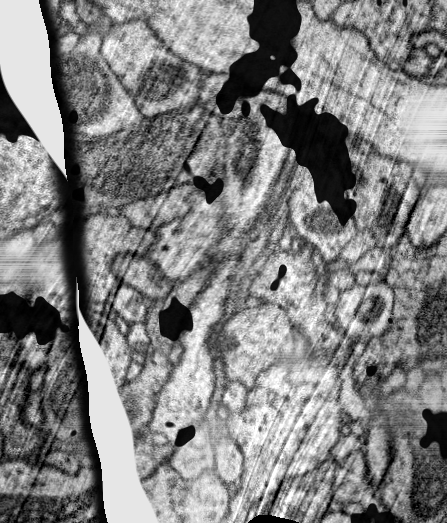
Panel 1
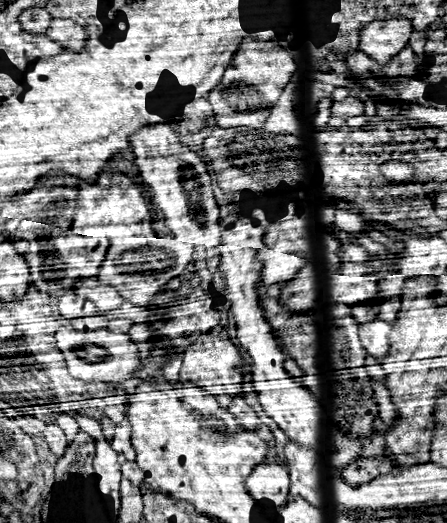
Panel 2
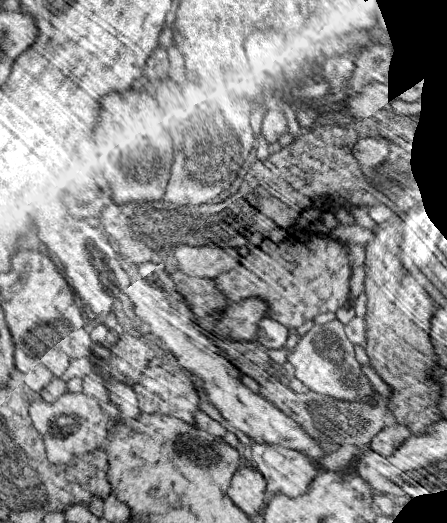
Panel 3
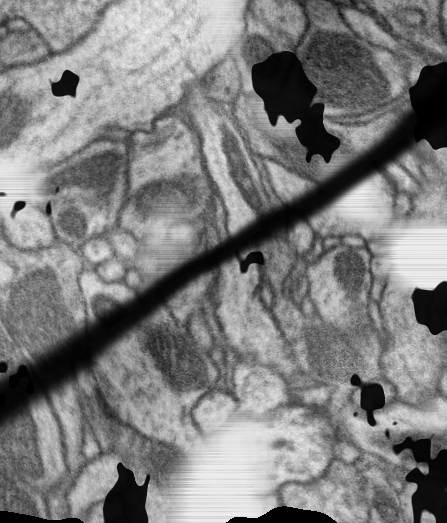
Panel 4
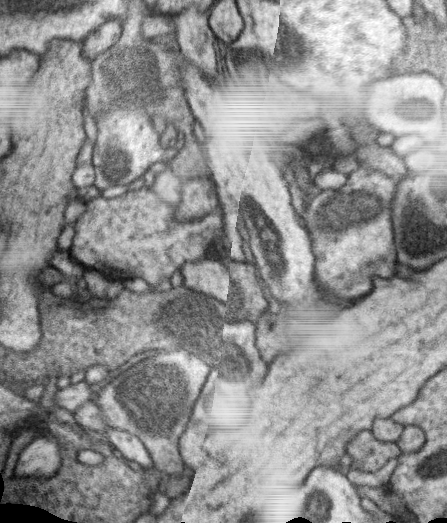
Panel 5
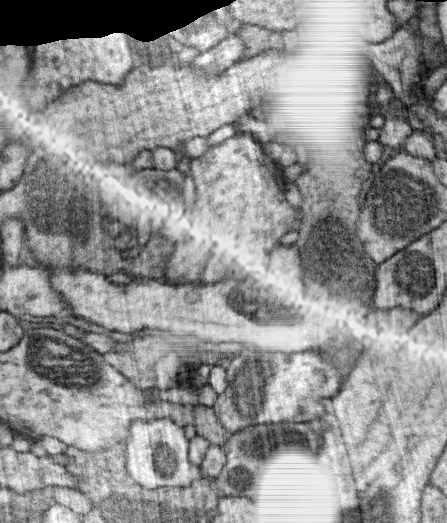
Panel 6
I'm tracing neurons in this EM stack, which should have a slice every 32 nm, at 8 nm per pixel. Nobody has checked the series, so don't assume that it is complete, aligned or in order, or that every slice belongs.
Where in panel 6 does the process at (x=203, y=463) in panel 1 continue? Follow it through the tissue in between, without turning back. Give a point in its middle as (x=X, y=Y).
(x=16, y=290)

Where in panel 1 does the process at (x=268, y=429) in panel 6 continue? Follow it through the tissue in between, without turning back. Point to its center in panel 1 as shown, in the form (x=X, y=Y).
(x=378, y=195)

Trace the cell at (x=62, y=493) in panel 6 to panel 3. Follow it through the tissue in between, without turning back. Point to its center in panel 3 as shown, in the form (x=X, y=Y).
(x=55, y=522)

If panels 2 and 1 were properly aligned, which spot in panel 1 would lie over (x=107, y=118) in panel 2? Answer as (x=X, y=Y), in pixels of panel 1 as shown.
(x=307, y=85)

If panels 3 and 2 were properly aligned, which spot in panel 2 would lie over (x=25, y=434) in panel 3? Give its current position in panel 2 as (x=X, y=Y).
(x=45, y=348)

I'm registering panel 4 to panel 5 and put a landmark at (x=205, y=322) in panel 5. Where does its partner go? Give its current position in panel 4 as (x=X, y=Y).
(x=290, y=141)

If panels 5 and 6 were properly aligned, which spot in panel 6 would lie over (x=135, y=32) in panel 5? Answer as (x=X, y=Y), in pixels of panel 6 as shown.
(x=13, y=207)

